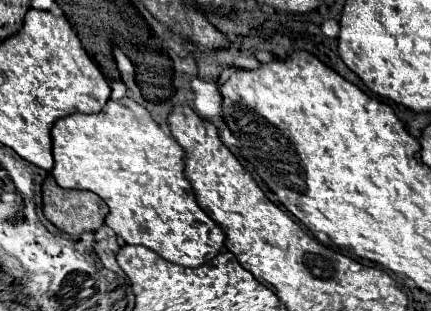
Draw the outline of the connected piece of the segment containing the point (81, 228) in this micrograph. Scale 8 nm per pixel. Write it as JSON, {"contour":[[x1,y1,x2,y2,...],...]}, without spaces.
{"contour":[[52,175,42,183,44,215,60,231,68,235,80,235,96,231,104,225,108,205,92,191,76,191,60,187]]}

